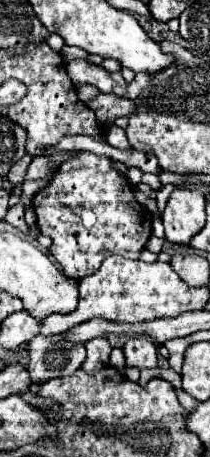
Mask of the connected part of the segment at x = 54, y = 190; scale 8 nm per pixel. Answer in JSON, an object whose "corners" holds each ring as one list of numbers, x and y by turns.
{"corners":[[69,152,69,158,57,166,47,186,33,196,33,208,41,234,53,240,49,248,51,254,63,266,63,274,75,280,97,272,101,262,111,254,121,254,125,258,137,260,139,252,145,248,151,236,151,220,145,220,147,210,135,200,133,186,129,184,129,180,113,168,111,158,97,156,91,152]]}

